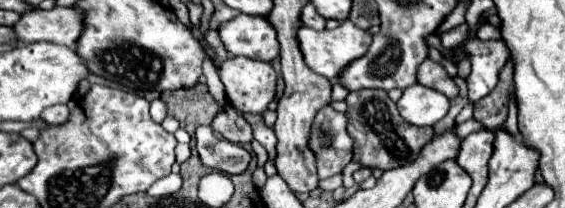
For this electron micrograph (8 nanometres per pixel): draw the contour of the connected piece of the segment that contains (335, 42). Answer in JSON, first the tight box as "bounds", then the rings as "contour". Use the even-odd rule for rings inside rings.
{"bounds":[297,21,371,81],"contour":[[[341,21],[341,25],[333,31],[329,31],[329,29],[315,31],[309,27],[301,27],[297,33],[297,39],[299,39],[303,59],[309,65],[309,69],[327,77],[329,81],[339,81],[339,73],[343,73],[343,69],[347,69],[347,65],[351,65],[351,61],[363,57],[363,53],[371,45],[371,35],[367,31],[355,27],[351,21]]]}

